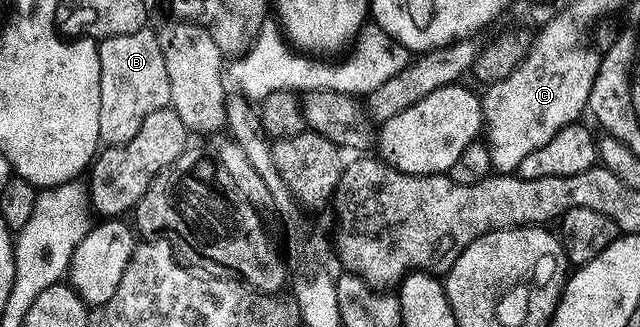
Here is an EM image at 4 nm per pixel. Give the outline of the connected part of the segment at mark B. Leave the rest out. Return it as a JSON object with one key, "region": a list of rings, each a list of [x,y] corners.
{"region":[[[144,28],[102,39],[98,48],[101,60],[101,112],[97,119],[99,140],[104,147],[120,146],[137,136],[141,124],[152,112],[171,105],[169,72],[154,29]]]}

